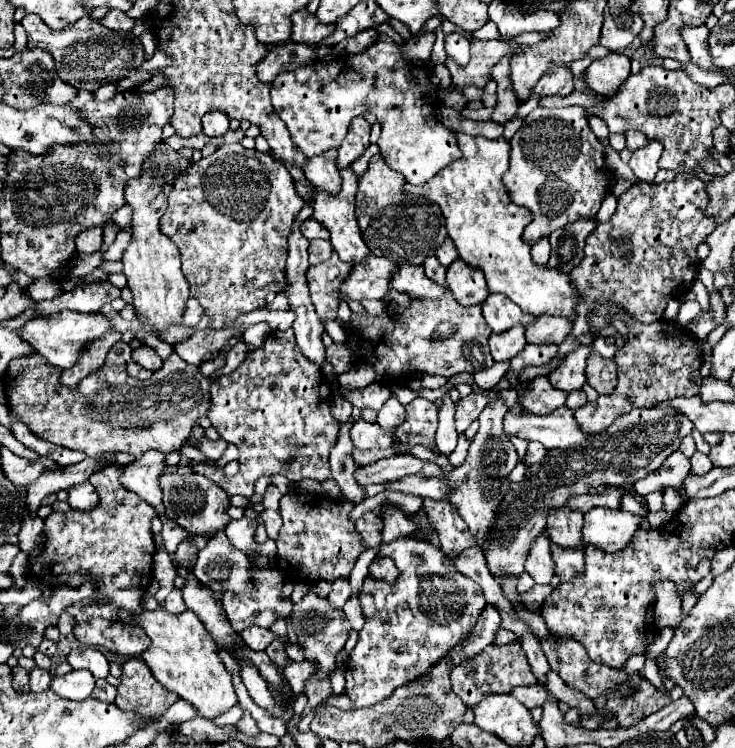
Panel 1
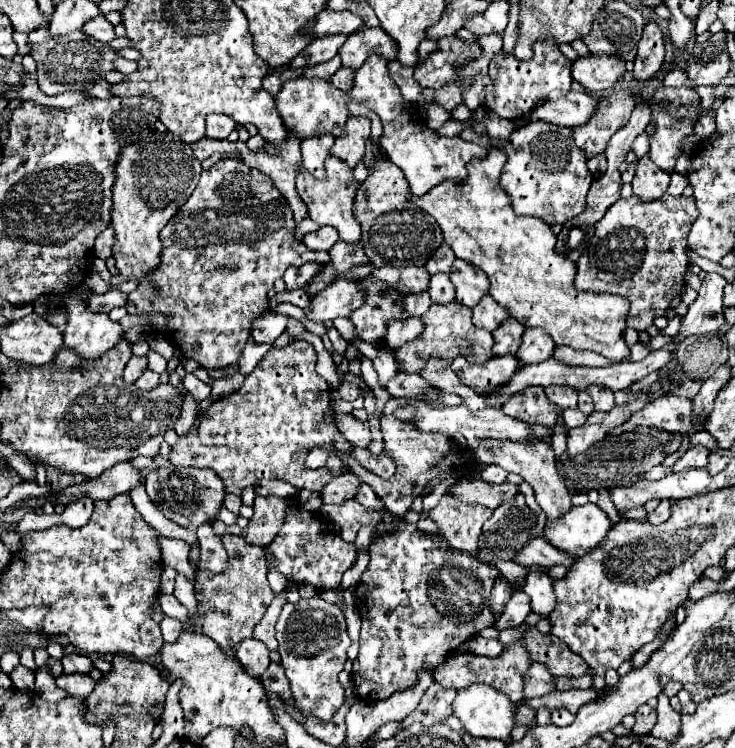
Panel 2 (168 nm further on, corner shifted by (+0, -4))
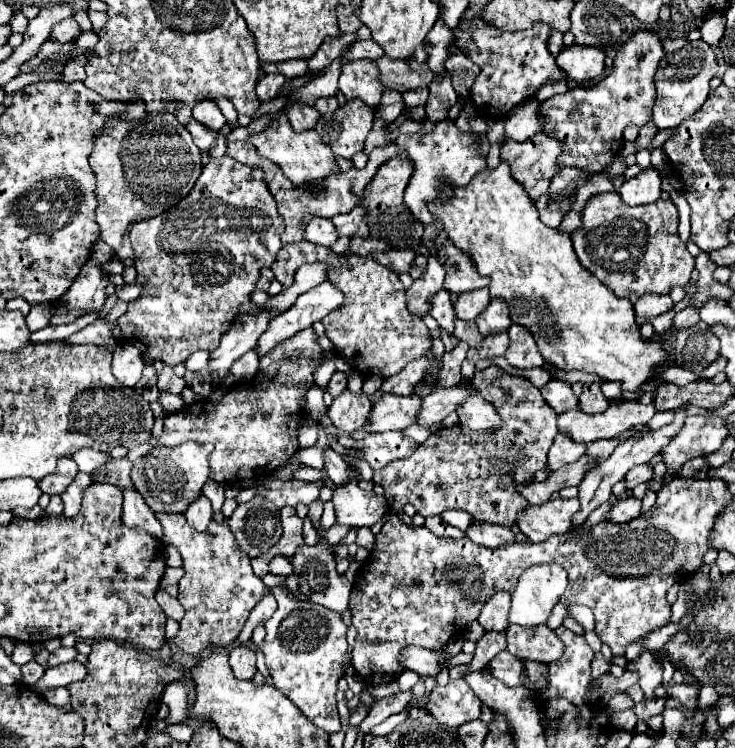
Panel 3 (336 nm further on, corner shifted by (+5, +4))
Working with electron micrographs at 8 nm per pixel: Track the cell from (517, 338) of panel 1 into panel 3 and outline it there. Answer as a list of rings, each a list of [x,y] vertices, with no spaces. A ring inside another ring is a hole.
[[[491,298],[491,304],[485,308],[485,312],[479,314],[475,324],[477,324],[477,328],[483,336],[491,336],[491,334],[497,334],[497,332],[507,332],[509,326],[511,326],[507,304],[499,298]]]

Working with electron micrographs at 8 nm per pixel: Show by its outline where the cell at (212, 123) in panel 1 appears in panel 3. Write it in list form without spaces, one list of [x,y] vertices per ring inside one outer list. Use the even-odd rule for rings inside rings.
[[[203,100],[199,102],[195,108],[193,108],[193,118],[213,130],[221,130],[227,120],[223,116],[223,112],[219,110],[219,106],[213,102],[213,100]]]

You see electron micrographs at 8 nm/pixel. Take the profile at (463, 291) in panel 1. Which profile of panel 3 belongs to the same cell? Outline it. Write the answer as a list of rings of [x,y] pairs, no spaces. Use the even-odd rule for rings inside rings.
[[[447,242],[443,248],[443,262],[445,262],[445,288],[451,294],[463,294],[477,288],[489,286],[487,276],[479,276],[471,258],[459,250],[453,242]]]

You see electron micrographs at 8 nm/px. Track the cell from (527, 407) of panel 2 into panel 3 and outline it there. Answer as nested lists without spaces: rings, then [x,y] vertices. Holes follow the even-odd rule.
[[[496,365],[477,370],[473,377],[473,384],[477,386],[480,395],[497,408],[499,416],[503,418],[501,430],[475,434],[465,426],[457,426],[457,424],[451,428],[439,428],[423,444],[419,444],[409,458],[389,462],[383,470],[377,470],[373,482],[383,486],[387,506],[391,510],[401,512],[405,504],[413,504],[421,516],[437,516],[445,510],[465,510],[475,520],[483,520],[483,522],[491,522],[507,528],[515,524],[515,518],[519,512],[527,510],[529,502],[515,492],[513,484],[531,482],[533,474],[537,470],[543,470],[547,462],[547,452],[553,444],[553,438],[559,432],[557,414],[555,410],[551,410],[551,406],[547,406],[547,402],[543,402],[539,388],[535,388],[527,378],[512,376]]]

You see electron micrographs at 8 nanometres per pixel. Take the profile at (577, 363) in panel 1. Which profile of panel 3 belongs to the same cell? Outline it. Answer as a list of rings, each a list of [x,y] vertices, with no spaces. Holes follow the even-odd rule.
[[[551,378],[551,380],[541,388],[541,394],[543,394],[545,402],[547,402],[557,414],[579,406],[579,404],[577,404],[577,396],[575,396],[573,390],[571,390],[571,384],[565,382],[565,380]]]

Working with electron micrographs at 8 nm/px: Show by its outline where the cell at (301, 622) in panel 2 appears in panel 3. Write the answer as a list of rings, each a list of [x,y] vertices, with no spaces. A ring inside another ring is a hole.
[[[283,586],[271,588],[271,594],[275,596],[279,608],[265,624],[267,636],[261,646],[261,652],[267,658],[267,668],[269,668],[269,674],[273,676],[275,688],[279,692],[283,692],[317,728],[327,730],[327,732],[339,732],[341,722],[339,722],[339,714],[337,714],[335,692],[337,692],[337,680],[343,676],[341,664],[343,664],[343,658],[347,652],[347,626],[345,626],[341,614],[325,610],[325,606],[315,606],[313,602],[299,602],[295,598],[295,594],[287,594],[287,590],[283,590]]]

